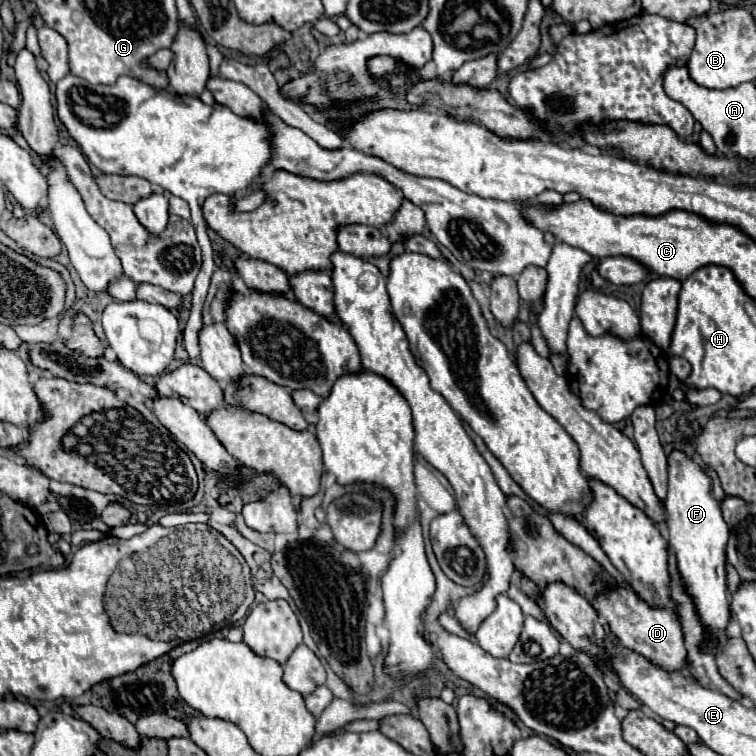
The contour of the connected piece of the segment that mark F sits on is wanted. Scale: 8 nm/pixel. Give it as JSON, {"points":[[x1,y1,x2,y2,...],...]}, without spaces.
{"points":[[680,449,668,453,668,495,664,505,668,513,668,543,670,549,676,551,678,571,696,601,704,627,714,635,714,641,720,643,732,617,726,585,726,547,730,533,720,505,712,497,712,479]]}

